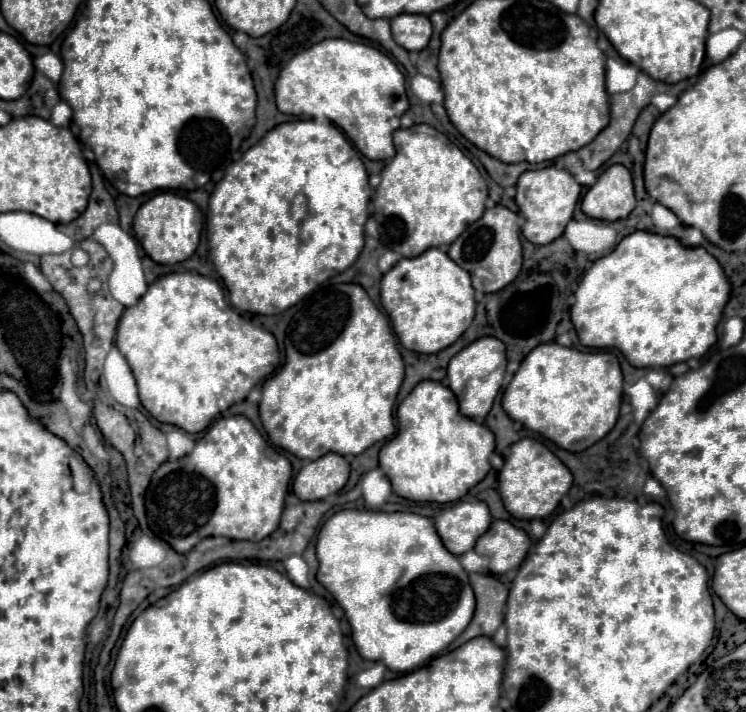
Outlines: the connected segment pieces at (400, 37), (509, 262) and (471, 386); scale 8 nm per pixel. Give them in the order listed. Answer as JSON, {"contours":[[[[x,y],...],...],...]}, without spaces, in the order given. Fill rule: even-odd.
{"contours":[[[[400,14],[390,20],[394,40],[406,50],[424,50],[432,36],[432,24],[422,14]]],[[[494,206],[484,212],[484,216],[470,224],[458,240],[450,246],[448,256],[472,276],[472,286],[482,292],[496,292],[510,284],[522,268],[522,244],[516,226],[516,214],[506,206]]],[[[484,336],[458,352],[448,364],[448,388],[458,400],[458,410],[466,418],[482,420],[492,408],[506,370],[506,348],[498,338]]]]}

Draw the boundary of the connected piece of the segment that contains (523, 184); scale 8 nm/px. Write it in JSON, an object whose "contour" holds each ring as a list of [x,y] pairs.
{"contour":[[[546,166],[542,170],[524,172],[516,184],[516,204],[526,218],[526,224],[522,228],[524,238],[532,244],[550,244],[552,240],[560,238],[566,224],[572,218],[580,192],[582,192],[580,184],[568,170]]]}

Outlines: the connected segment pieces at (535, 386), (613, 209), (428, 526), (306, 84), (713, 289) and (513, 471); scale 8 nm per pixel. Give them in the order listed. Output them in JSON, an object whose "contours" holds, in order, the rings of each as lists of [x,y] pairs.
{"contours":[[[[556,342],[536,346],[520,364],[512,382],[504,390],[502,406],[512,420],[542,434],[546,440],[558,444],[568,452],[582,452],[602,440],[616,424],[622,402],[622,370],[612,352],[578,352]]],[[[614,164],[606,168],[598,182],[584,194],[582,212],[590,218],[614,222],[634,210],[634,184],[628,168]]],[[[340,510],[334,516],[330,516],[324,526],[318,532],[318,542],[316,542],[316,556],[320,562],[316,580],[336,598],[336,602],[344,608],[344,614],[352,626],[352,640],[356,644],[358,654],[364,660],[372,660],[372,662],[382,662],[386,664],[388,670],[392,672],[412,672],[416,668],[422,668],[424,664],[428,664],[434,656],[438,656],[442,650],[446,650],[462,632],[464,628],[470,624],[472,614],[474,614],[474,592],[470,588],[468,582],[468,574],[466,570],[460,566],[458,558],[452,556],[444,544],[440,544],[440,538],[436,536],[434,524],[424,518],[424,516],[412,512],[384,512],[380,510]]],[[[326,38],[292,56],[278,74],[274,94],[280,112],[298,118],[326,116],[370,160],[390,160],[396,154],[392,134],[410,106],[398,66],[378,48],[344,38]]],[[[632,232],[608,254],[598,258],[580,280],[570,310],[578,338],[588,348],[618,348],[632,366],[668,368],[690,358],[702,358],[716,342],[716,326],[730,296],[724,270],[704,248],[686,248],[672,236]]],[[[522,438],[504,452],[504,468],[498,472],[498,492],[504,508],[514,518],[548,518],[572,486],[570,470],[538,440]]]]}

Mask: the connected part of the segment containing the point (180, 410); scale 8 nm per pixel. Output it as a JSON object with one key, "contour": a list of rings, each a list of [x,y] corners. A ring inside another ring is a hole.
{"contour":[[[191,271],[166,274],[150,284],[148,292],[134,306],[124,310],[116,328],[116,346],[134,372],[140,402],[150,416],[186,432],[202,432],[208,428],[216,416],[232,404],[242,402],[250,390],[268,378],[280,364],[274,336],[252,326],[244,316],[228,306],[224,292],[214,278]]]}

